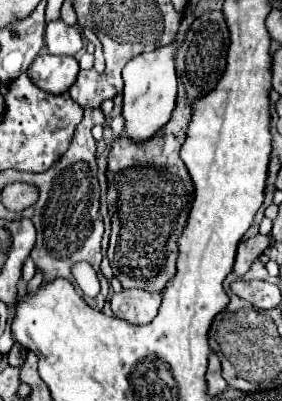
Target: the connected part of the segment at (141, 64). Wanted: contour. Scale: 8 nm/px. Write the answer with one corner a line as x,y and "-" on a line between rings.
167,45
165,49
157,49
153,53
143,53
129,61
123,73
123,119
125,119
125,135
133,143
149,141
165,123
171,119
171,111
175,107
177,97
177,75
175,75
175,45

